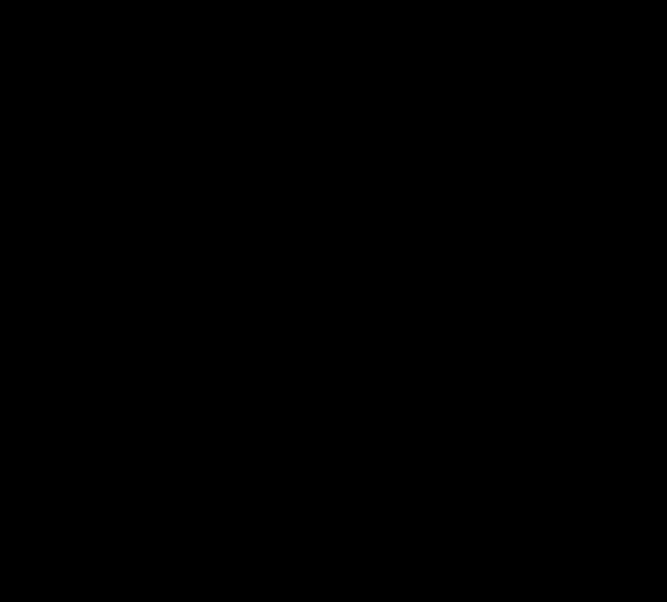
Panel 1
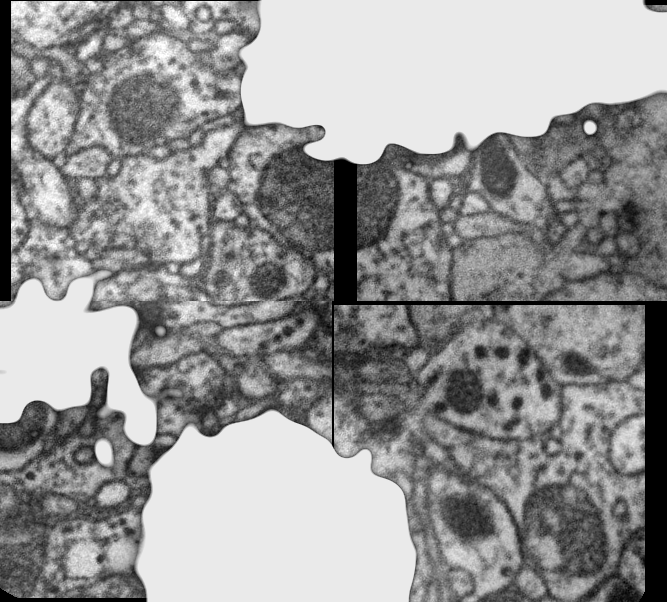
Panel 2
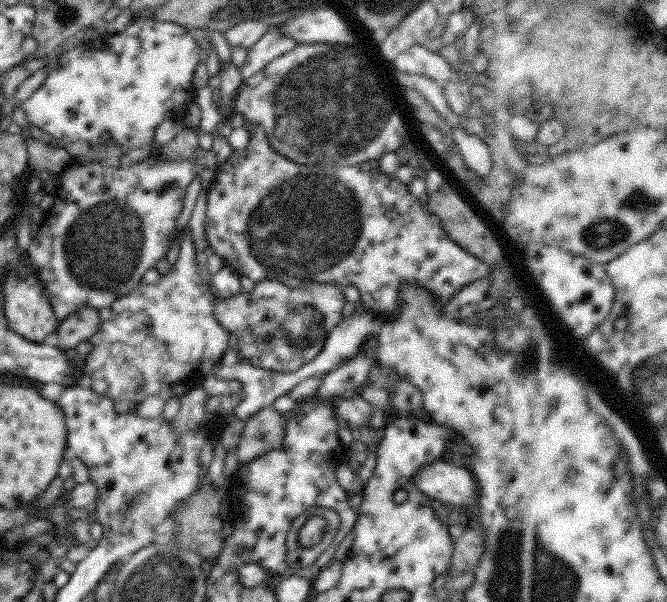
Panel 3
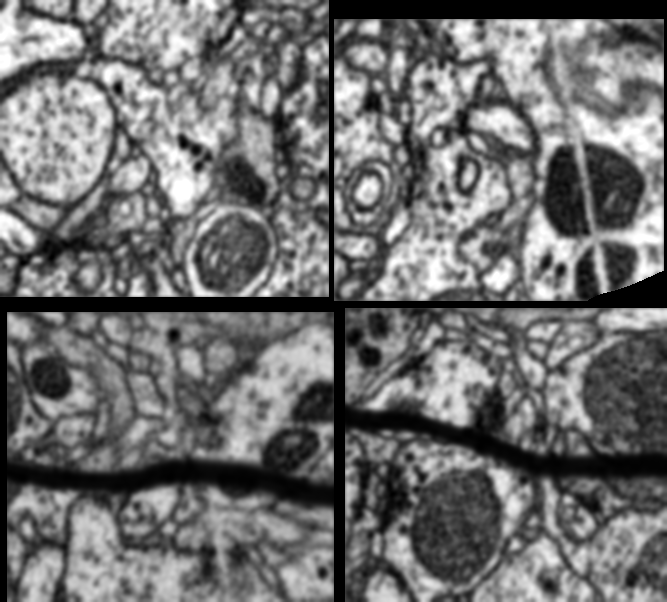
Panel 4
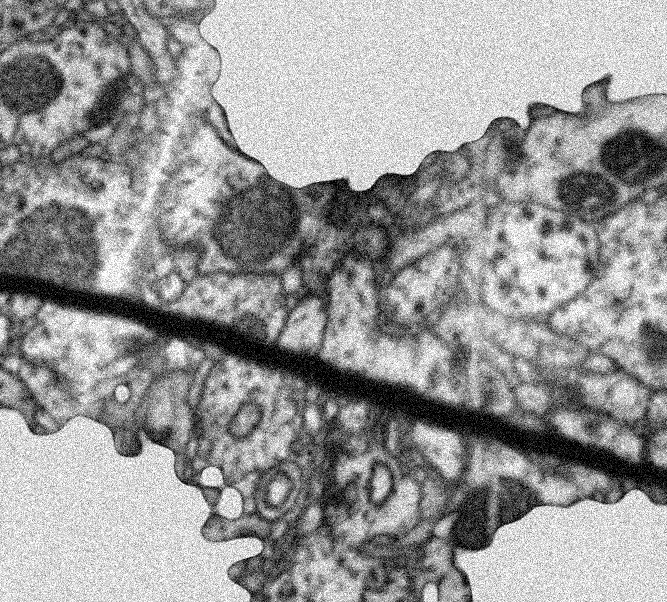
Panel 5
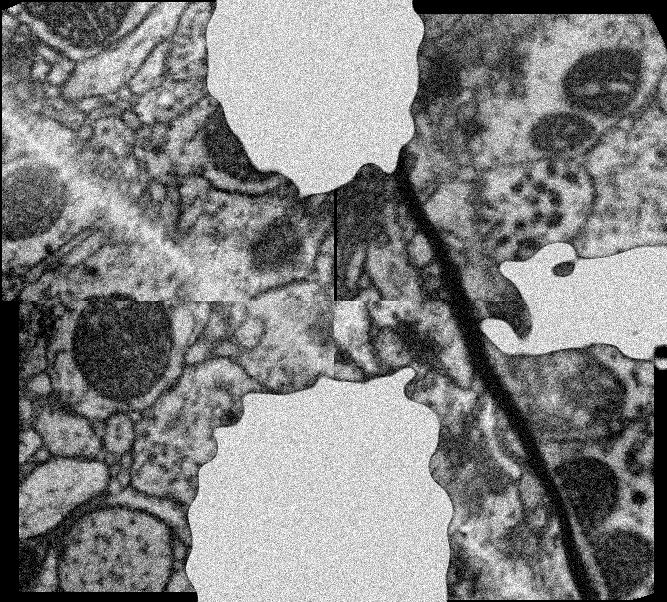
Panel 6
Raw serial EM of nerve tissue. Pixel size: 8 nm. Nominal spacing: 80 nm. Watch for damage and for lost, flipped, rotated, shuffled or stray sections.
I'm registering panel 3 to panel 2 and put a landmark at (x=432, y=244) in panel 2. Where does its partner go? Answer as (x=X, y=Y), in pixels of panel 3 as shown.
(x=411, y=211)

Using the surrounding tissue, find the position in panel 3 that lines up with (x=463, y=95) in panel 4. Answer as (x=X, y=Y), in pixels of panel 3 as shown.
(x=433, y=456)

